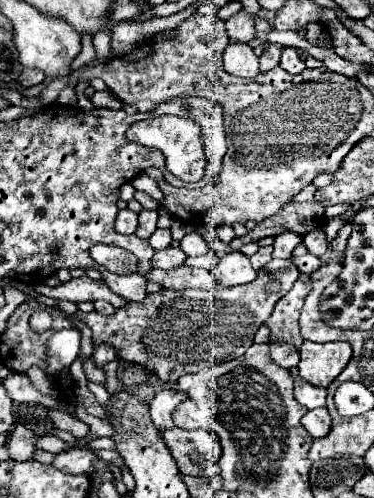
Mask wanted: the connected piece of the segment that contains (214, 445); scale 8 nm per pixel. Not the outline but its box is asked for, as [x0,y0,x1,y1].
[165,429,221,477]

